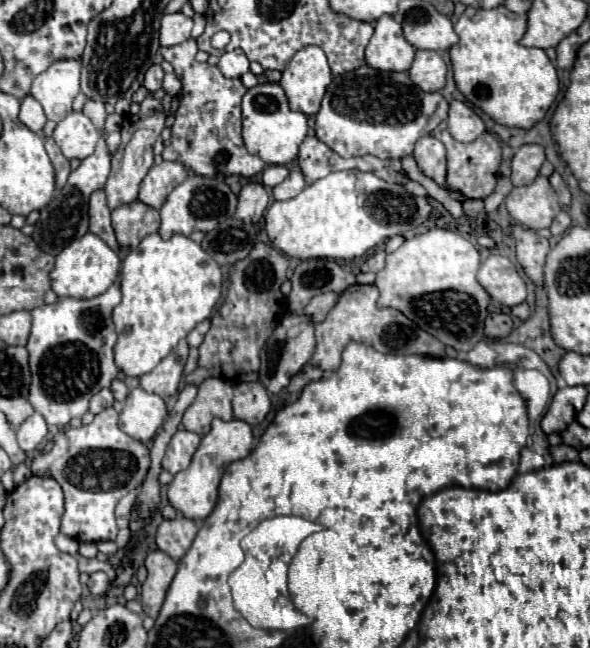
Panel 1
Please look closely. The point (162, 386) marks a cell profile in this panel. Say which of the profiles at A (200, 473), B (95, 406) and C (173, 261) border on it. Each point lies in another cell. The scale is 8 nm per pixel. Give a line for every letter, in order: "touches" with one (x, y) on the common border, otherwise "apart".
A: apart
B: apart
C: touches (161, 359)

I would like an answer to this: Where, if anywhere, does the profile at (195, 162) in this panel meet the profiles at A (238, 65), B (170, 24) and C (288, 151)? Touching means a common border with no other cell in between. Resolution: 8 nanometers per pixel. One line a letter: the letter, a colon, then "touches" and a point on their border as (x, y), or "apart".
A: touches (224, 75)
B: touches (175, 45)
C: touches (242, 137)

